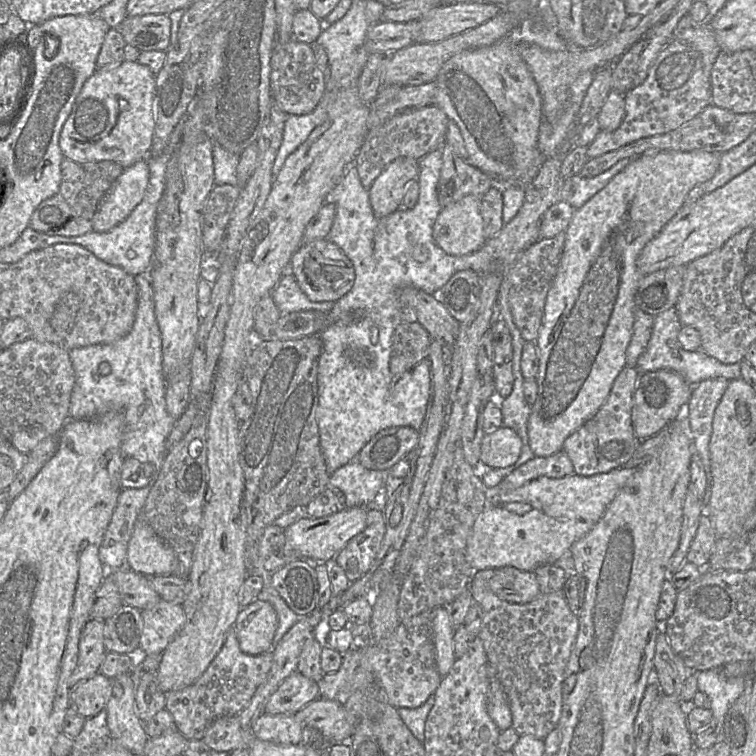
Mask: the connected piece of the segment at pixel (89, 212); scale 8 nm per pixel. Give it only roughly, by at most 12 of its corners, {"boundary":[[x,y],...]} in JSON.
{"boundary":[[64,157],[59,191],[29,227],[81,236],[122,173],[118,163]]}

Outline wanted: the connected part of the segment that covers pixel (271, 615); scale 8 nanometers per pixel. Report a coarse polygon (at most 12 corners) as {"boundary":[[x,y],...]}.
{"boundary":[[255,599],[241,608],[234,626],[241,651],[273,647],[277,614]]}

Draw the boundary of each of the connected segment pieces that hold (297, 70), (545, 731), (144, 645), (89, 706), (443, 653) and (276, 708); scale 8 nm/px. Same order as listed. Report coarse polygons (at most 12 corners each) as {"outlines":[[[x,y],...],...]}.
{"outlines":[[[275,45],[274,104],[286,115],[311,113],[326,75],[310,45]],[[468,588],[512,727],[558,726],[579,631],[563,592],[511,603]],[[182,604],[142,610],[140,648],[161,654],[185,623]],[[98,672],[70,691],[86,719],[106,709],[111,679]],[[446,606],[431,613],[435,661],[445,677],[456,661]],[[298,670],[285,678],[265,713],[295,714],[320,698],[318,681]]]}

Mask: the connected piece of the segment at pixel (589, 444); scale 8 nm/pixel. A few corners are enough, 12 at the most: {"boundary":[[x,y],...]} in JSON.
{"boundary":[[626,365],[598,412],[562,450],[574,473],[624,466],[640,440],[632,424],[639,380]]}

